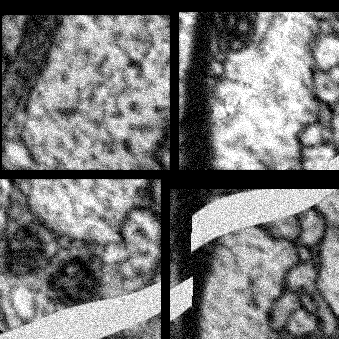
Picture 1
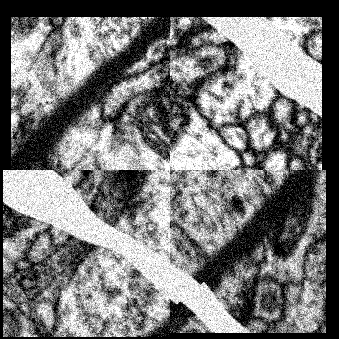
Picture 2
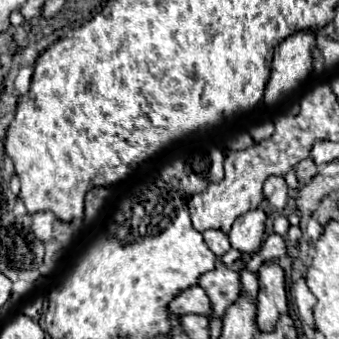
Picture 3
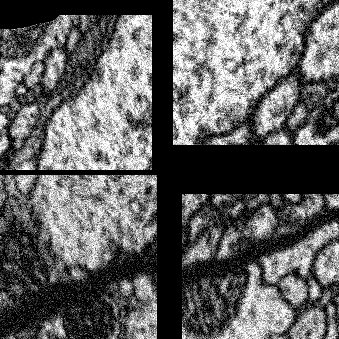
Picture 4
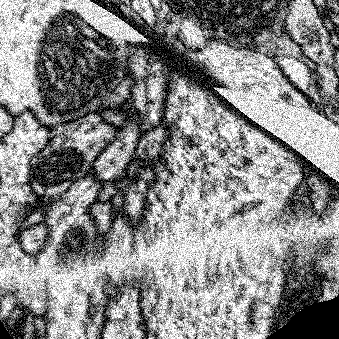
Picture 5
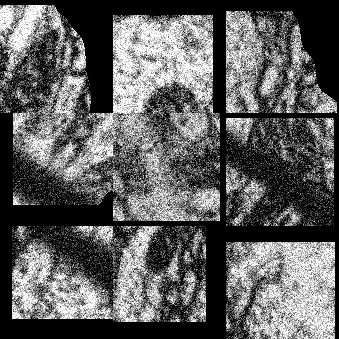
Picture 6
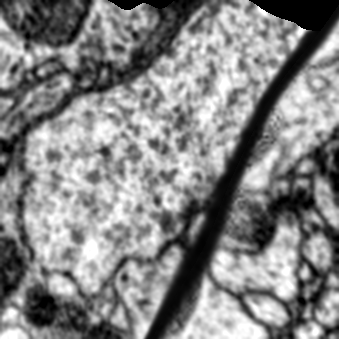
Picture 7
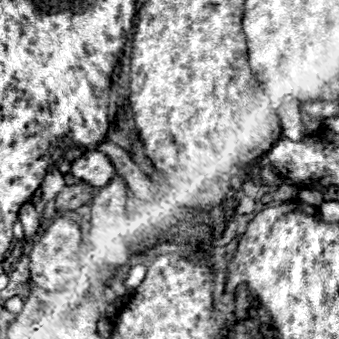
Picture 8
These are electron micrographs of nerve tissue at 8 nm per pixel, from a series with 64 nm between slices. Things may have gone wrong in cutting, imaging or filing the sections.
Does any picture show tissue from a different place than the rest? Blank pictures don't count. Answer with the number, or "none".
8

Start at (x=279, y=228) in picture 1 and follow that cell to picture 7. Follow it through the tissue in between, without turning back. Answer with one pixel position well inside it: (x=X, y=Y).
(x=269, y=312)

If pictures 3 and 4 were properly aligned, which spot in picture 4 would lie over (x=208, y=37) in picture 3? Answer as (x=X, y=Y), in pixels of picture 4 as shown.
(x=220, y=28)

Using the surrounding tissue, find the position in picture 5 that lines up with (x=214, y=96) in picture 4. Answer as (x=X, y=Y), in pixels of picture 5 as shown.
(x=174, y=223)

